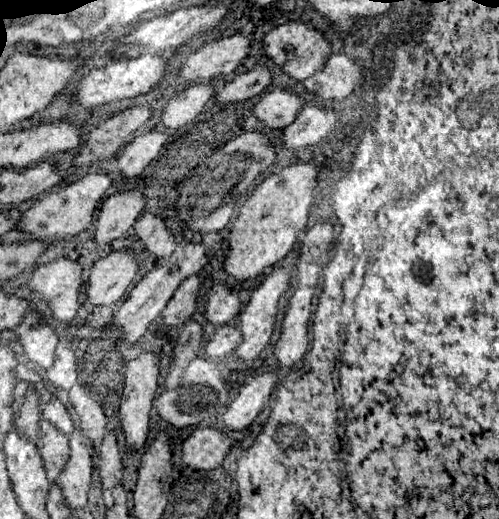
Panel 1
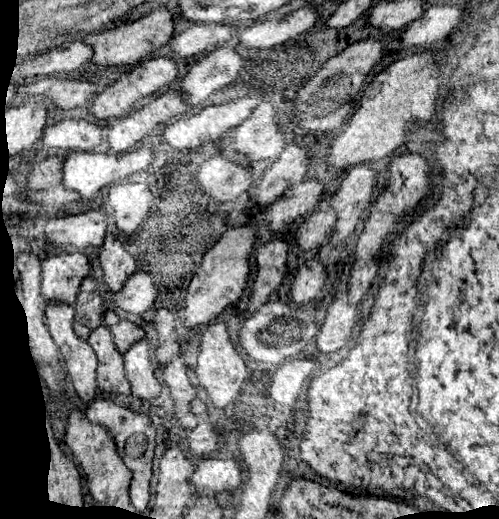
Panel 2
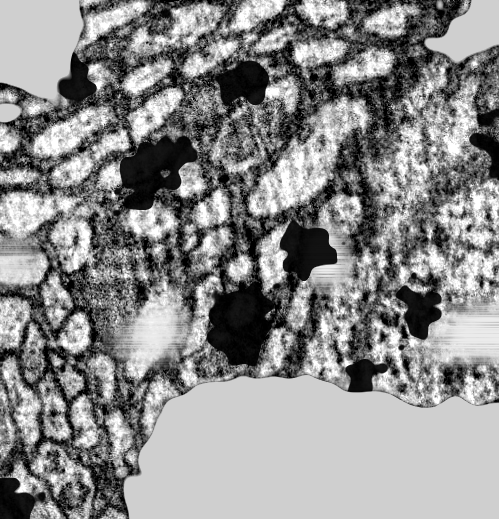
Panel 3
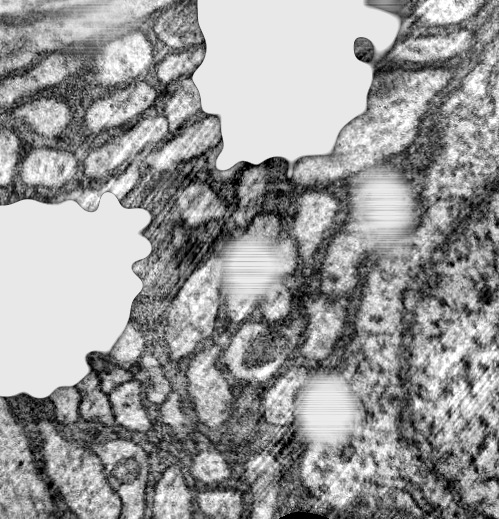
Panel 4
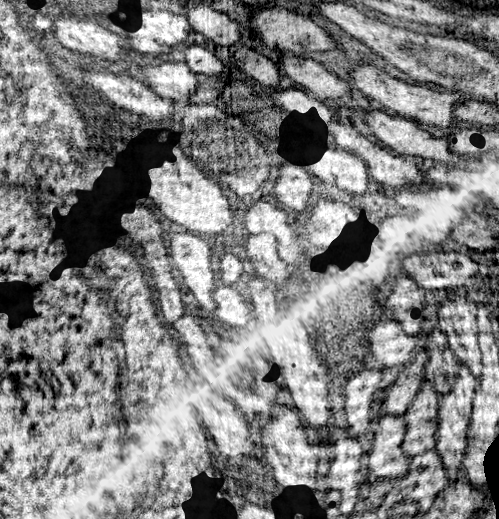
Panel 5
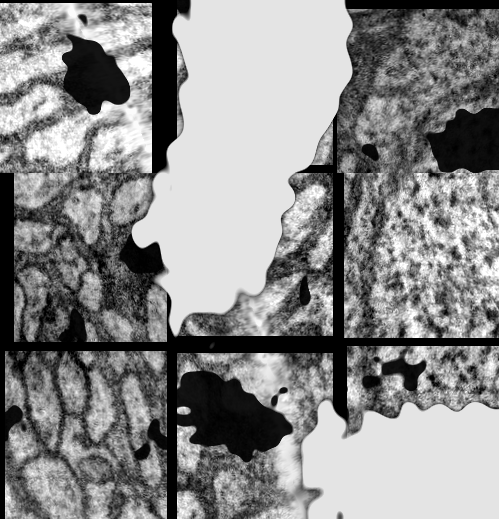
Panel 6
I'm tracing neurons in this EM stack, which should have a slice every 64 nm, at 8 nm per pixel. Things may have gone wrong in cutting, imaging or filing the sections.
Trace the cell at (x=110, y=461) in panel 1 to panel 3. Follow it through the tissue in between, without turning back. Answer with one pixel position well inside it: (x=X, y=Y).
(x=121, y=438)

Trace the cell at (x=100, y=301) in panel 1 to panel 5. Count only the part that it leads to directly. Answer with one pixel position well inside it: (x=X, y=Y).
(x=332, y=225)

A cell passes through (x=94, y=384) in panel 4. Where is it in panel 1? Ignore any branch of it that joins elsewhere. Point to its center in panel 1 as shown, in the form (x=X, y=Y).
(x=53, y=448)

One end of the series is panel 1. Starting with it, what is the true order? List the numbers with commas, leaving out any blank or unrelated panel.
1, 6, 5, 3, 2, 4

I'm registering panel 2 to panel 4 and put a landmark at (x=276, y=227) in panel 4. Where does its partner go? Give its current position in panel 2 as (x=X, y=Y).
(x=330, y=191)

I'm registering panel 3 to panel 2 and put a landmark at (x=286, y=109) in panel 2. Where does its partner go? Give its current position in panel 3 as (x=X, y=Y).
(x=221, y=140)

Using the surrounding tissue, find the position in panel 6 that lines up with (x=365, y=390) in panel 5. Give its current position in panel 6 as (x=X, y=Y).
(x=122, y=324)

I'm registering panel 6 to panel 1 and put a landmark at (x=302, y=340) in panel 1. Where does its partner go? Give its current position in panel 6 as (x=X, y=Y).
(x=328, y=249)

